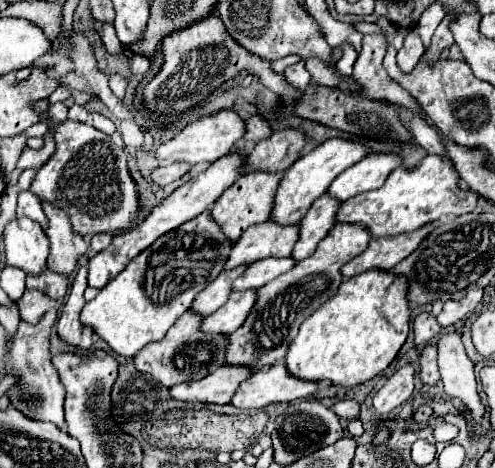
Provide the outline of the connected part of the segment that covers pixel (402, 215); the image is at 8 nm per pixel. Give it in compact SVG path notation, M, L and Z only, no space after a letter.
M426 155L414 169L404 169L398 167L388 175L386 183L368 193L360 193L348 201L342 203L338 211L338 221L344 223L364 223L374 237L392 237L398 233L408 233L414 231L430 221L438 221L440 217L454 213L470 213L474 211L478 201L476 191L462 191L458 187L458 171L454 163L446 157L438 155Z

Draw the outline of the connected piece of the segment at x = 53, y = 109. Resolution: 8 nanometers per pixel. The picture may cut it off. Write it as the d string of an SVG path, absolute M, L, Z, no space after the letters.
M66 101L58 102L55 104L50 104L48 114L51 119L54 119L54 123L58 123L58 121L63 121L67 118L68 114L68 105Z

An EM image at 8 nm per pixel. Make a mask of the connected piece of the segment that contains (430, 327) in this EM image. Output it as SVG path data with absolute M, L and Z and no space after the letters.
M420 313L414 319L414 341L418 347L430 343L438 333L442 331L440 323L436 321L436 317L432 317L430 313Z

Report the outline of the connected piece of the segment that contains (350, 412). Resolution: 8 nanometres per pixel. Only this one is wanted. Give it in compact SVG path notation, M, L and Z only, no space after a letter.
M338 401L338 403L334 403L334 413L338 415L338 417L342 417L342 419L356 419L358 417L358 409L360 409L360 403L356 403L356 401Z

